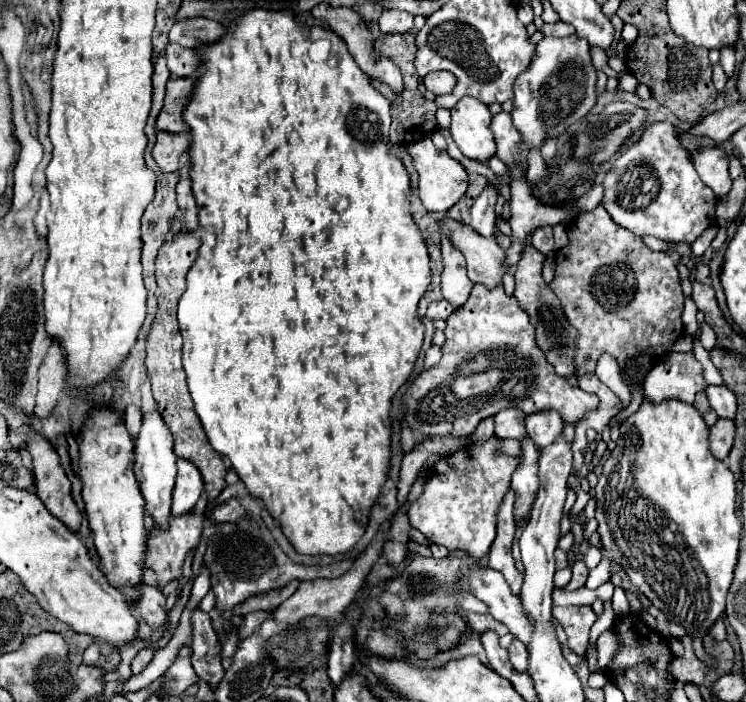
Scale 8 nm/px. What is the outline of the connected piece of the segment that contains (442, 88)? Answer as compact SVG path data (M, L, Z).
M434 71L424 77L424 85L436 95L444 95L444 93L452 93L452 89L456 87L456 77L448 71Z

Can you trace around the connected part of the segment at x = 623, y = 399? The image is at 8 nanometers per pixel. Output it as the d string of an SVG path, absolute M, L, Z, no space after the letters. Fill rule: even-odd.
M602 355L602 357L598 359L595 374L598 375L598 379L600 379L604 385L608 385L608 387L618 395L622 407L626 409L626 407L630 405L630 397L632 397L632 395L630 395L626 383L622 381L620 367L616 359L610 357L610 355Z

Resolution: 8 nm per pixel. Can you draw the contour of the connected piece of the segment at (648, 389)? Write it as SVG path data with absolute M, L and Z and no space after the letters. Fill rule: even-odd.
M670 353L662 363L656 363L650 375L644 379L644 399L660 403L666 399L678 399L692 403L698 391L706 389L702 377L702 365L692 353Z

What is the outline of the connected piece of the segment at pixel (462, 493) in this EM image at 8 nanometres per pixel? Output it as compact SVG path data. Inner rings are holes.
M498 437L482 447L466 447L442 457L426 481L424 493L408 509L410 525L422 531L432 543L448 549L468 551L476 561L484 557L496 535L494 513L502 495L510 489L510 477L518 465L518 457L498 453Z

